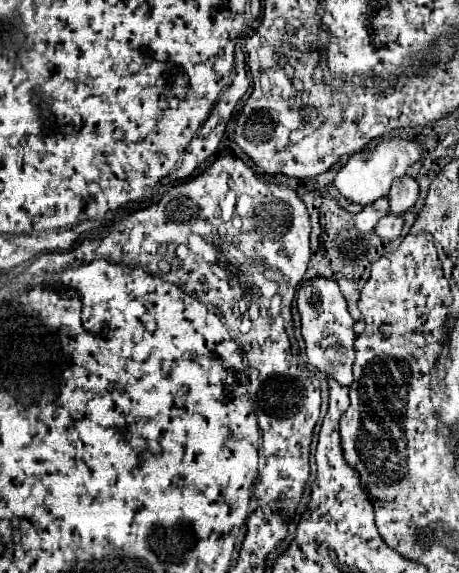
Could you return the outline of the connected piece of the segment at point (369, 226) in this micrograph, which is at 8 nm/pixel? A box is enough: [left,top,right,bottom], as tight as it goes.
[354,197,388,231]

